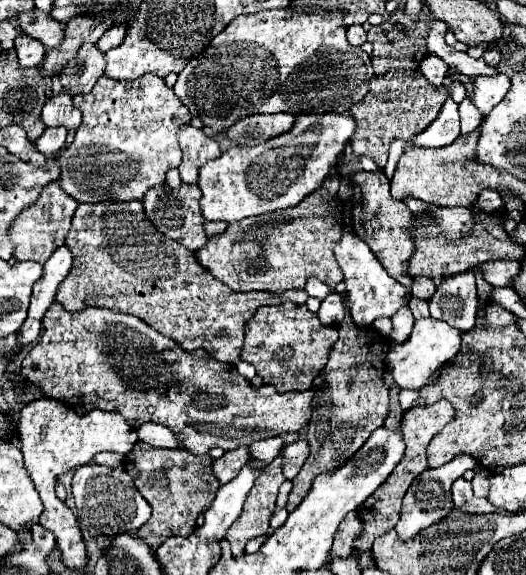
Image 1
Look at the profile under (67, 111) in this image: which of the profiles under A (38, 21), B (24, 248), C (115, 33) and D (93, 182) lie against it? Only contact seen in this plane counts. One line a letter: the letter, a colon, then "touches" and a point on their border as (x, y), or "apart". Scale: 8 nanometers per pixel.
A: apart
B: apart
C: apart
D: touches (79, 110)

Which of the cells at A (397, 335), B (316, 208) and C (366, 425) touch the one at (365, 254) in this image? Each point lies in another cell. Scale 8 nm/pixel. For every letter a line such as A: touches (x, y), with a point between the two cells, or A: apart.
A: touches (398, 308)
B: touches (334, 254)
C: touches (350, 314)

